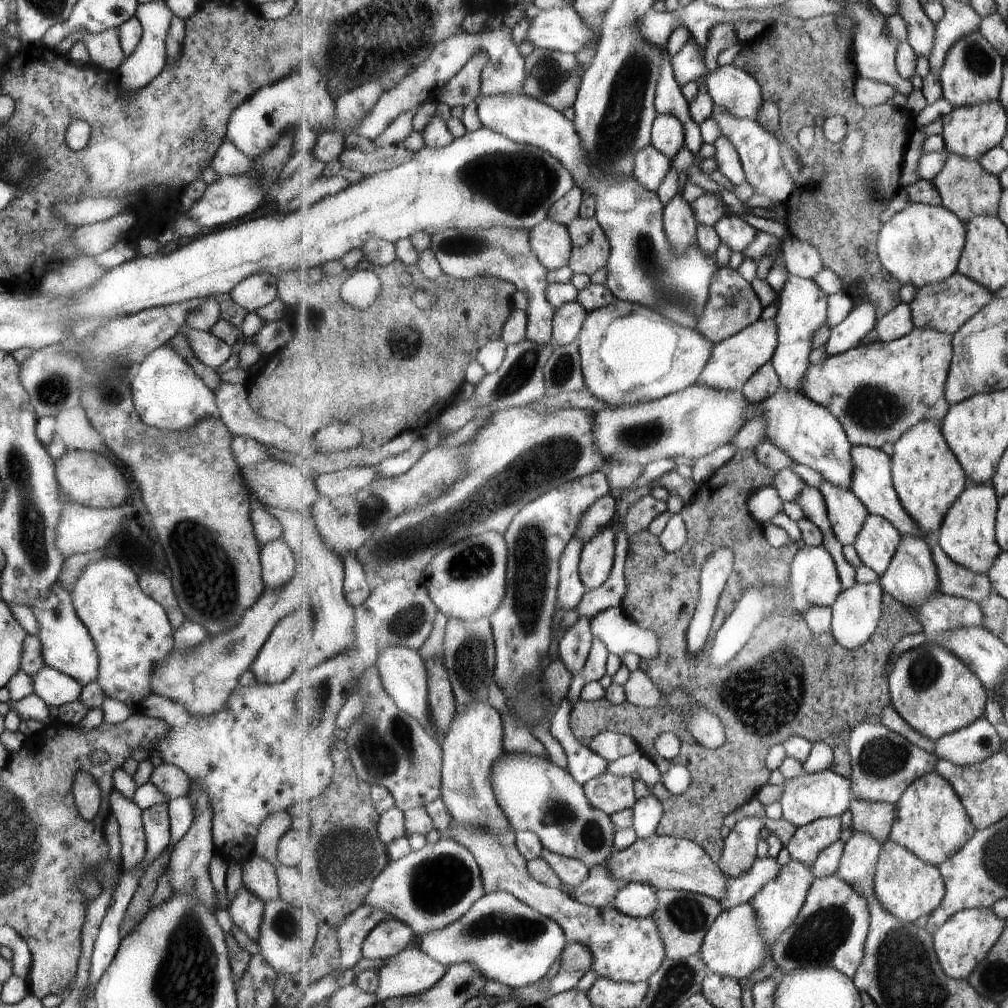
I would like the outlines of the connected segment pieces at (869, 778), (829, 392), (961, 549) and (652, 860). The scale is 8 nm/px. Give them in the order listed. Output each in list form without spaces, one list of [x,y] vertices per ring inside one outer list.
[[[865,722],[850,733],[850,756],[853,774],[851,790],[855,799],[895,805],[905,790],[925,774],[936,771],[938,756],[912,744],[905,736],[892,732],[882,724]]]
[[[915,328],[911,334],[892,342],[871,342],[860,345],[845,353],[829,357],[820,365],[807,368],[801,388],[810,400],[829,408],[843,426],[849,442],[853,445],[883,448],[887,442],[895,442],[921,420],[939,420],[949,413],[946,397],[948,377],[952,369],[954,336],[944,334],[935,328]]]
[[[970,483],[960,500],[957,500],[957,503],[953,504],[949,510],[937,533],[939,546],[963,568],[967,568],[975,574],[988,574],[1002,552],[1001,546],[997,542],[996,532],[999,511],[1000,497],[991,483]]]
[[[654,835],[645,840],[638,838],[627,850],[613,852],[605,866],[609,866],[609,874],[615,880],[621,880],[624,885],[645,882],[659,891],[690,891],[715,898],[718,902],[727,898],[729,876],[719,868],[718,862],[709,856],[701,844],[688,839],[666,835]]]

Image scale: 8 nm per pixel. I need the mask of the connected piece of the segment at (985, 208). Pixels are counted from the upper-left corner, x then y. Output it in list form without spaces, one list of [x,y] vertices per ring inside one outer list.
[[[948,149],[946,151],[949,154],[947,164],[945,164],[943,172],[933,180],[937,190],[939,190],[939,194],[941,194],[943,206],[949,208],[951,212],[955,212],[966,224],[971,222],[975,216],[983,216],[983,214],[998,216],[1003,193],[999,176],[989,174],[981,166],[980,160],[971,160],[971,158],[957,156],[955,152],[951,152]]]

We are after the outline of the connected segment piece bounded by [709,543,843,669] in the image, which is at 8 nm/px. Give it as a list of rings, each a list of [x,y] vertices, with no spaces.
[[[804,543],[800,545],[797,554],[793,559],[791,566],[791,586],[789,588],[761,588],[753,586],[748,588],[743,594],[743,600],[737,604],[735,612],[721,626],[721,629],[715,634],[715,640],[709,650],[709,668],[720,668],[727,666],[735,656],[745,648],[745,644],[751,640],[753,632],[765,620],[769,614],[775,614],[779,608],[785,610],[795,610],[805,612],[811,606],[831,606],[839,598],[843,584],[841,583],[841,574],[837,570],[837,560],[829,554],[829,550],[822,546],[808,546]]]

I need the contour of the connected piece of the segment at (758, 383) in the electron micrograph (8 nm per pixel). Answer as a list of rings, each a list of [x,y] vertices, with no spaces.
[[[769,362],[749,378],[749,382],[743,386],[742,392],[753,405],[765,402],[773,394],[777,394],[780,388],[779,374],[777,374],[777,370],[772,366],[772,363]]]

